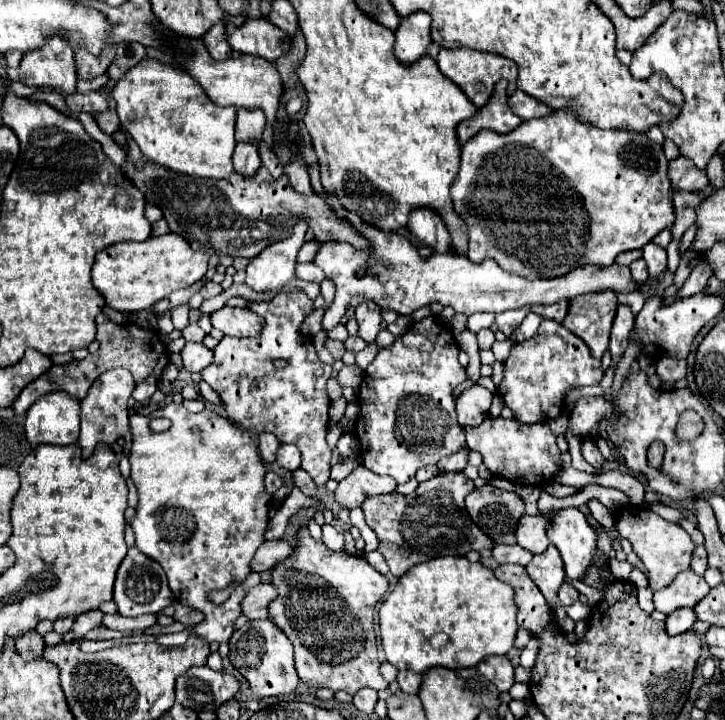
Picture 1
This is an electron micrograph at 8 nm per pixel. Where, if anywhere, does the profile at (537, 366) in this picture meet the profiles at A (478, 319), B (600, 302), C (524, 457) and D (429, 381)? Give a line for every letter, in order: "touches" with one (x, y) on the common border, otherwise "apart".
A: apart
B: touches (582, 340)
C: touches (529, 423)
D: apart

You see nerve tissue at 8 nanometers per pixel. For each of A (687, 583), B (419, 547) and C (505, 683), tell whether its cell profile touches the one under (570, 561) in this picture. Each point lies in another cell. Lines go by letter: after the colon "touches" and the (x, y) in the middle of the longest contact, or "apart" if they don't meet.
A: apart
B: apart
C: apart

